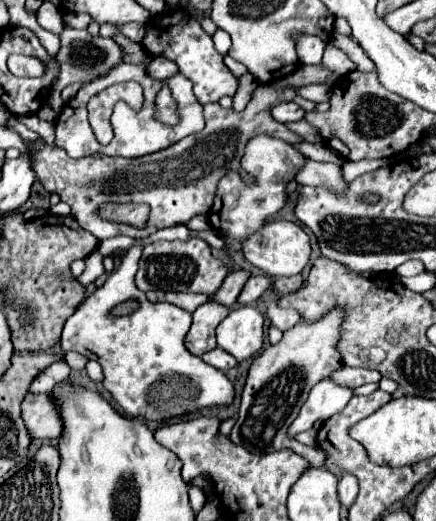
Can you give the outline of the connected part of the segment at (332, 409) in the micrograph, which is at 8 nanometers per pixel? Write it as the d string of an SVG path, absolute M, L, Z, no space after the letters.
M332 378L320 380L320 384L316 384L312 388L312 392L310 392L308 400L304 402L298 418L290 424L288 436L296 438L296 434L300 434L302 430L312 428L312 424L316 420L326 420L332 414L340 412L350 402L352 396L354 396L352 388L340 386Z

